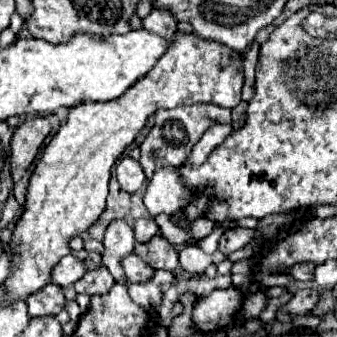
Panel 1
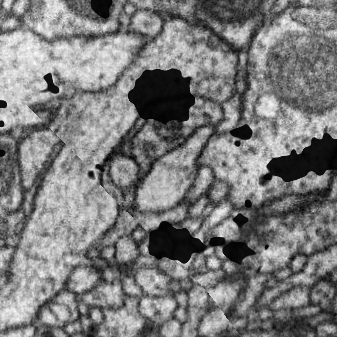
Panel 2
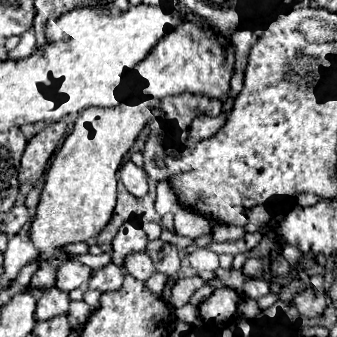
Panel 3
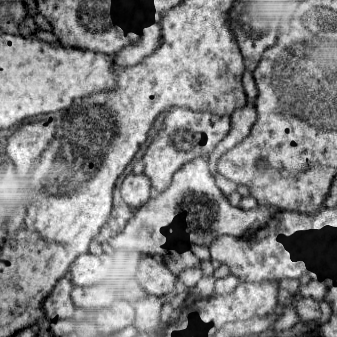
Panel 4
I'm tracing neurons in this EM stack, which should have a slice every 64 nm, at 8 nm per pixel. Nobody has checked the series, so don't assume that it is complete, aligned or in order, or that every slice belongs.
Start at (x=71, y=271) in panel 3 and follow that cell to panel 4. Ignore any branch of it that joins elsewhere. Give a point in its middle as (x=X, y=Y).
(x=90, y=269)

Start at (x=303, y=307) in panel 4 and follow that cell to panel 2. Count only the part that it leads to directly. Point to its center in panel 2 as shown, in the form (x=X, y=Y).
(x=297, y=297)

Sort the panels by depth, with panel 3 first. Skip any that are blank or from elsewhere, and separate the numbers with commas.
3, 1, 2, 4

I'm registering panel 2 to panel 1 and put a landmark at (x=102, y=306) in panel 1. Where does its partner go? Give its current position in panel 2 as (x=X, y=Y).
(x=111, y=314)

